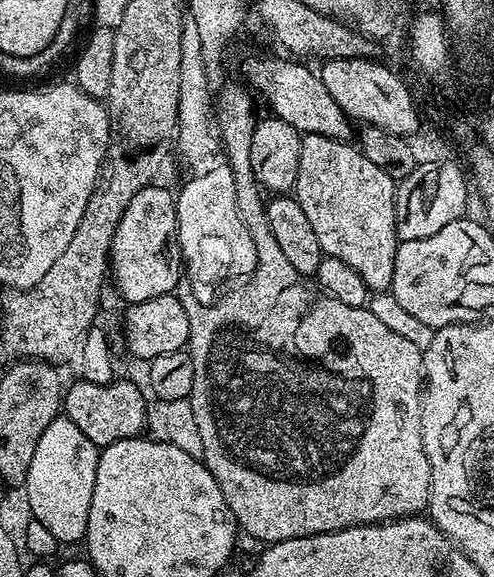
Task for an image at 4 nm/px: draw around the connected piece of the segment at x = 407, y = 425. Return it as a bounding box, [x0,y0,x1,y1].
[181,85,431,545]

